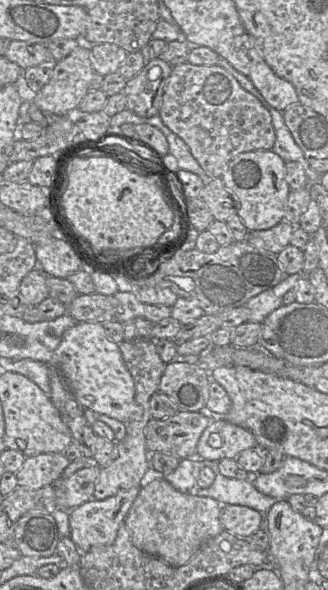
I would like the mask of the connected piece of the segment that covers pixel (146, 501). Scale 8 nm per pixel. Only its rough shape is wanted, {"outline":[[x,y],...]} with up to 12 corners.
{"outline":[[162,476],[124,523],[136,548],[170,566],[224,531],[222,505]]}

